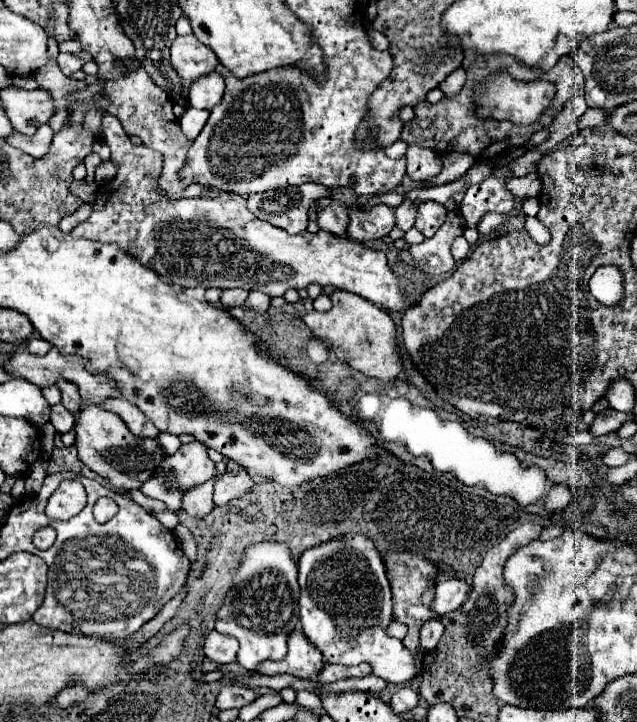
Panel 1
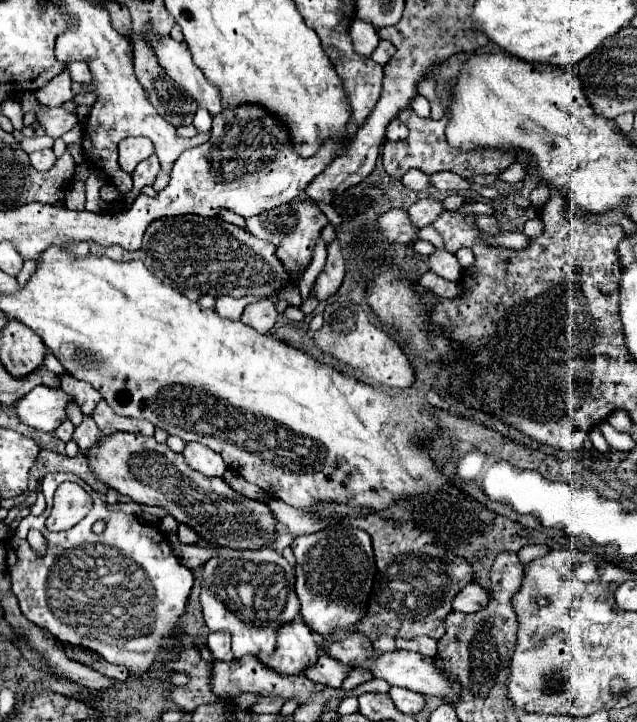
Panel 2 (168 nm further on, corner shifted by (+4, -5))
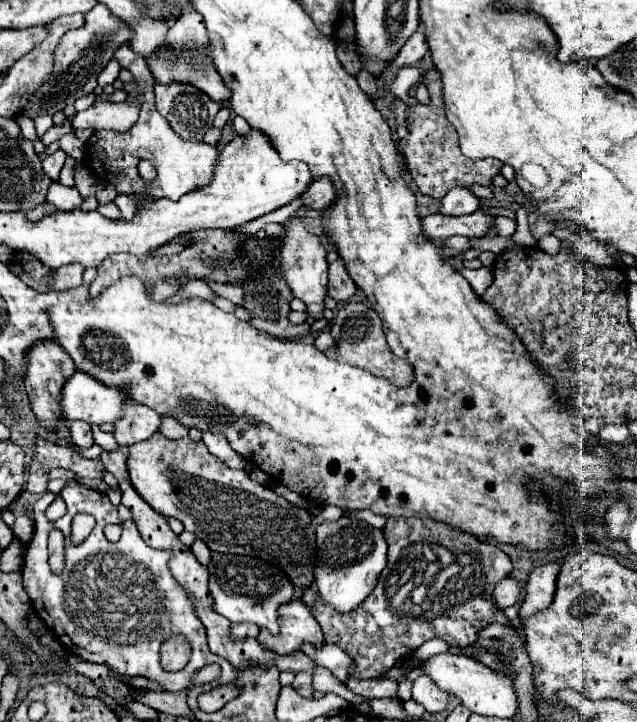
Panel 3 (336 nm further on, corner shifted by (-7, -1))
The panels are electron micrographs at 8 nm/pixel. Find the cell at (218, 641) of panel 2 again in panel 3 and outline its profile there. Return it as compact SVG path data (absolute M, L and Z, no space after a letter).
M241 622L241 624L231 624L229 638L233 642L237 642L237 640L245 640L245 638L257 638L257 634L259 634L259 628L255 624Z

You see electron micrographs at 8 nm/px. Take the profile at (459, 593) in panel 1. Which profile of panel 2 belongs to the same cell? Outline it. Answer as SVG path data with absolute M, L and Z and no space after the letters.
M472 582L468 588L464 588L464 590L454 598L454 610L466 612L466 614L478 612L480 608L488 606L488 598L490 598L488 592L486 592L480 584Z

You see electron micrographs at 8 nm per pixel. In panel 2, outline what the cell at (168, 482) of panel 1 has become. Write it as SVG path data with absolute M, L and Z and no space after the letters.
M188 442L184 448L184 458L194 470L202 472L204 476L222 476L228 470L224 460L200 442Z

